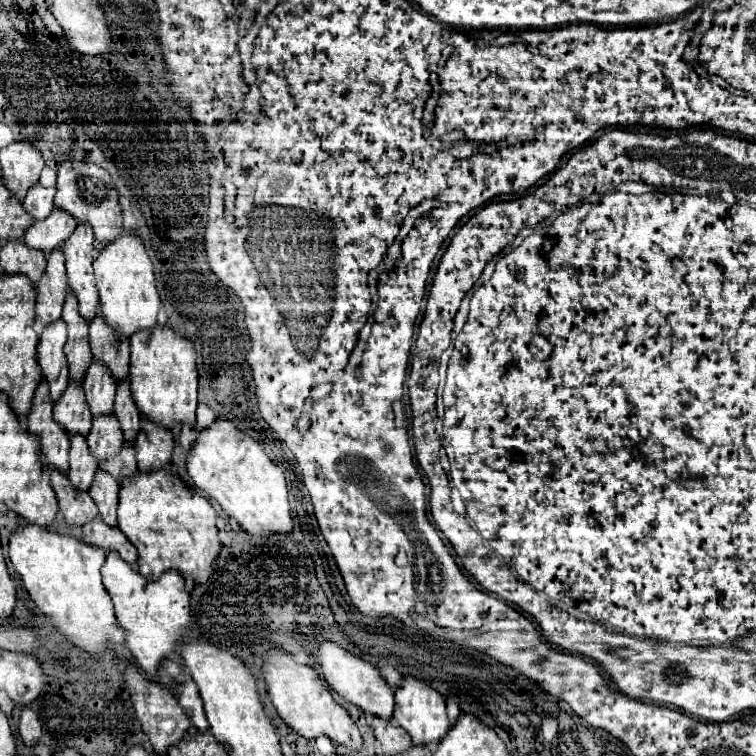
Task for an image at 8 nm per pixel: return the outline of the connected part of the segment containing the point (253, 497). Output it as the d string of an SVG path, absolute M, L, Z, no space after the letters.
M216 419L210 429L200 431L186 467L196 489L208 499L214 499L228 517L236 519L242 531L256 537L280 537L292 533L294 521L282 469L266 457L260 443L238 431L230 421Z

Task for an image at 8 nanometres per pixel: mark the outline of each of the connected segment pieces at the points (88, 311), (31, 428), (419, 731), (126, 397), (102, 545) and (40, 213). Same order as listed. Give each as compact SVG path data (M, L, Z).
M78 225L72 237L62 247L66 257L66 275L72 293L78 299L78 313L84 321L92 321L98 315L98 293L94 285L94 233L90 225Z
M42 383L32 401L32 411L26 421L28 433L40 439L40 449L48 461L48 467L68 473L68 451L70 437L68 433L52 419L52 401L48 395L48 385Z
M404 677L400 687L396 689L396 709L394 709L392 723L396 727L406 729L408 735L412 737L414 745L438 743L444 739L444 735L450 729L444 697L438 691L434 691L432 687L428 687L424 681L418 681L414 677Z
M124 379L118 383L116 389L116 401L114 401L114 413L116 419L120 421L122 433L124 433L124 441L136 441L136 433L140 431L140 413L132 401L132 393L130 393L130 379Z
M94 519L82 527L82 541L88 545L98 545L98 549L104 551L118 551L120 557L130 565L134 565L138 559L136 549L132 543L128 543L126 535L116 527L112 529L104 525L100 519Z
M38 183L38 185L34 185L34 187L26 193L22 205L24 205L24 209L32 215L32 219L40 221L42 217L48 217L48 213L52 213L52 209L54 209L54 203L52 203L52 201L54 201L54 193L56 193L54 187L46 189L46 187L42 187L42 185Z

